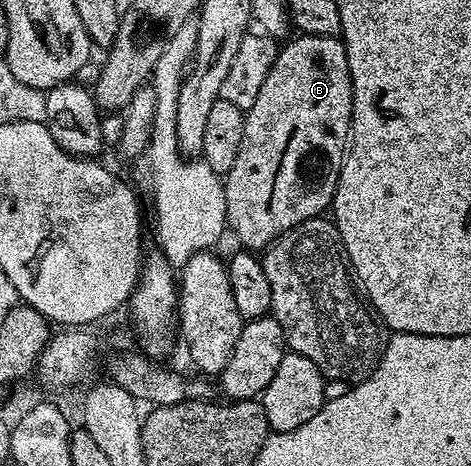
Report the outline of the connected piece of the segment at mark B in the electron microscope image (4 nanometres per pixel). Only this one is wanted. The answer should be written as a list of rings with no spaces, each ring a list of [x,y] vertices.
[[[297,34],[289,38],[276,52],[276,60],[266,73],[266,82],[262,84],[262,93],[258,93],[258,98],[254,105],[244,117],[244,132],[242,133],[242,145],[238,145],[238,157],[234,157],[234,165],[228,171],[224,179],[224,196],[226,197],[226,213],[228,214],[228,227],[236,234],[236,239],[240,242],[241,248],[253,253],[263,252],[282,233],[286,233],[292,227],[297,227],[300,223],[305,223],[311,219],[323,216],[331,208],[332,198],[338,185],[340,170],[344,164],[344,156],[347,152],[352,133],[352,78],[348,68],[348,58],[343,42],[339,38],[330,35],[306,35]]]

